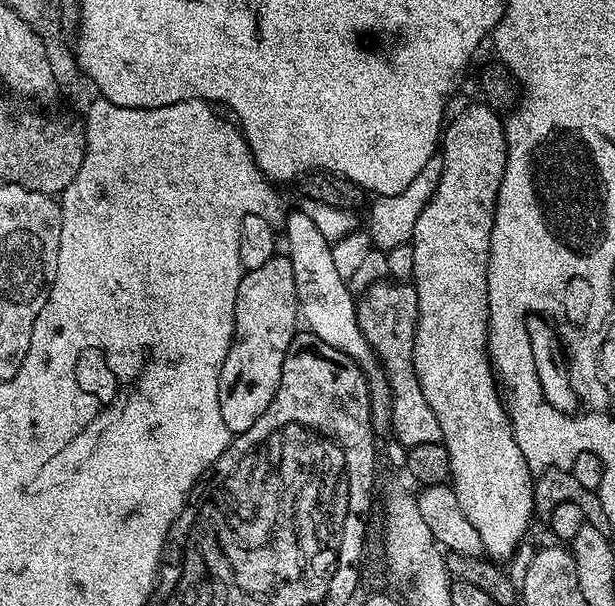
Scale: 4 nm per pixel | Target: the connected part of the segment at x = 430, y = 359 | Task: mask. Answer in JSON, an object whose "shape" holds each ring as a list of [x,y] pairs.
{"shape":[[[484,102],[473,103],[465,107],[457,116],[448,120],[443,131],[443,138],[439,144],[443,154],[442,171],[439,177],[438,187],[431,196],[429,203],[423,209],[419,219],[415,222],[411,248],[413,247],[413,279],[417,289],[417,332],[415,333],[415,349],[413,350],[413,364],[419,377],[419,389],[423,389],[423,397],[427,397],[427,405],[431,405],[431,413],[439,420],[439,429],[443,436],[443,442],[447,453],[451,457],[451,486],[455,497],[459,501],[459,509],[467,516],[467,521],[475,525],[479,532],[479,541],[483,541],[483,552],[490,560],[509,561],[514,558],[517,546],[521,538],[529,531],[529,522],[535,516],[533,505],[534,472],[530,471],[527,461],[523,461],[523,452],[519,445],[515,445],[513,426],[509,420],[509,413],[505,405],[502,392],[499,390],[499,380],[494,372],[492,363],[489,362],[489,294],[487,293],[487,281],[489,280],[489,246],[491,245],[491,233],[493,232],[493,218],[497,208],[497,194],[499,185],[503,181],[503,173],[507,165],[507,145],[505,144],[505,125],[502,116],[496,110],[486,106]]]}

